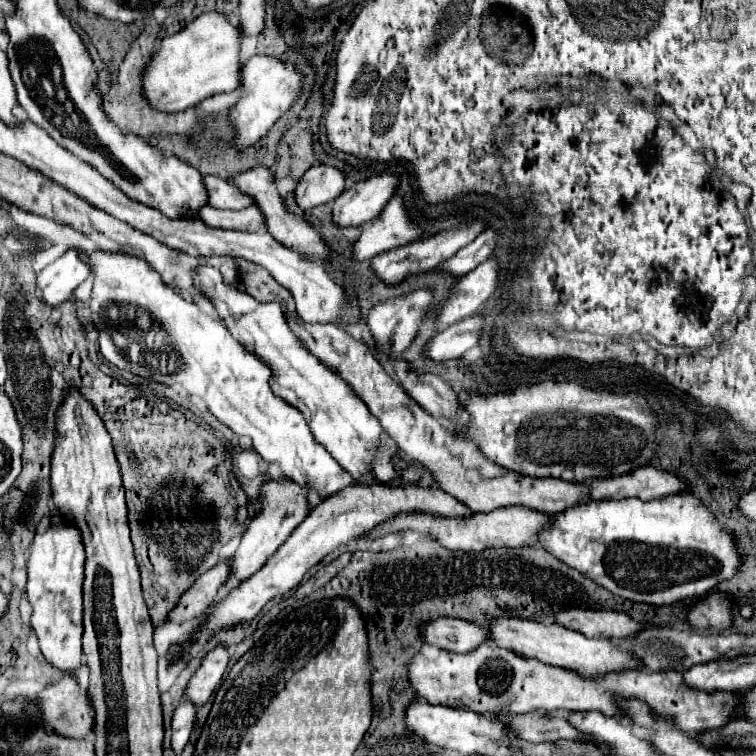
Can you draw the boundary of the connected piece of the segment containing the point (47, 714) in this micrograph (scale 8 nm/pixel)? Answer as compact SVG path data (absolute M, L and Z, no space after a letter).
M74 676L50 684L40 696L40 708L50 730L66 738L84 738L94 734L96 710L90 704L88 690Z

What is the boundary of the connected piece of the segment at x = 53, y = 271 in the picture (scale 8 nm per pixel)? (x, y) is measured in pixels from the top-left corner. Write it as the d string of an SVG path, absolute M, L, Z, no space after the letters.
M78 248L66 250L38 274L38 296L46 306L60 306L74 288L90 276L90 266L78 254Z

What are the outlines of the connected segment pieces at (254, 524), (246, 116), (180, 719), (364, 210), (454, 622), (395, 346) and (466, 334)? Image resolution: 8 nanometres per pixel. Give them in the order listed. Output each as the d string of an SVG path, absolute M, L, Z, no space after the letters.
M272 480L272 482L262 486L260 498L262 498L264 506L258 512L258 516L252 518L246 534L242 536L240 548L236 550L236 554L230 560L230 576L228 576L226 584L224 584L222 594L230 592L232 588L236 588L244 580L248 580L252 574L256 574L268 562L268 558L286 542L286 538L292 534L292 530L298 528L304 522L304 518L310 512L306 496L308 496L308 490L300 490L300 486L296 486L294 482L278 484L278 482Z
M252 56L244 64L242 86L246 88L246 96L240 98L236 108L230 112L230 120L236 126L236 134L238 134L236 144L240 148L258 142L300 100L304 74L276 56Z
M182 702L172 718L172 748L176 754L180 754L182 748L186 746L190 732L194 730L194 722L196 722L196 706L192 702Z
M384 172L356 182L332 202L334 222L338 226L360 226L384 210L400 184L398 172Z
M436 618L420 628L424 642L456 654L468 654L480 644L490 642L490 632L486 628L458 618Z
M424 288L424 290L414 290L406 296L396 296L386 302L380 302L370 310L366 322L368 328L372 330L372 336L376 338L376 346L384 352L384 356L398 356L414 342L420 322L428 314L430 304L432 304L432 290Z
M474 314L462 322L444 328L430 340L426 356L436 362L460 358L464 352L478 346L482 338L482 328L484 328L484 316L480 314Z

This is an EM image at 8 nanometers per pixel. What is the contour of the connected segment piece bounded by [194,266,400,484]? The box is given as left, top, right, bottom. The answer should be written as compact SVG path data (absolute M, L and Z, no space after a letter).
M202 266L194 274L194 284L210 298L230 334L272 370L272 392L304 414L314 438L334 456L336 462L340 462L342 468L346 468L360 484L374 484L374 476L380 482L388 482L398 476L392 462L392 458L400 456L396 444L384 436L380 438L382 426L368 412L366 404L352 392L352 388L348 388L338 374L316 362L316 358L312 358L312 354L296 342L296 336L288 330L284 312L276 306L276 302L262 304L252 300L248 294L226 286L220 272L208 266Z

